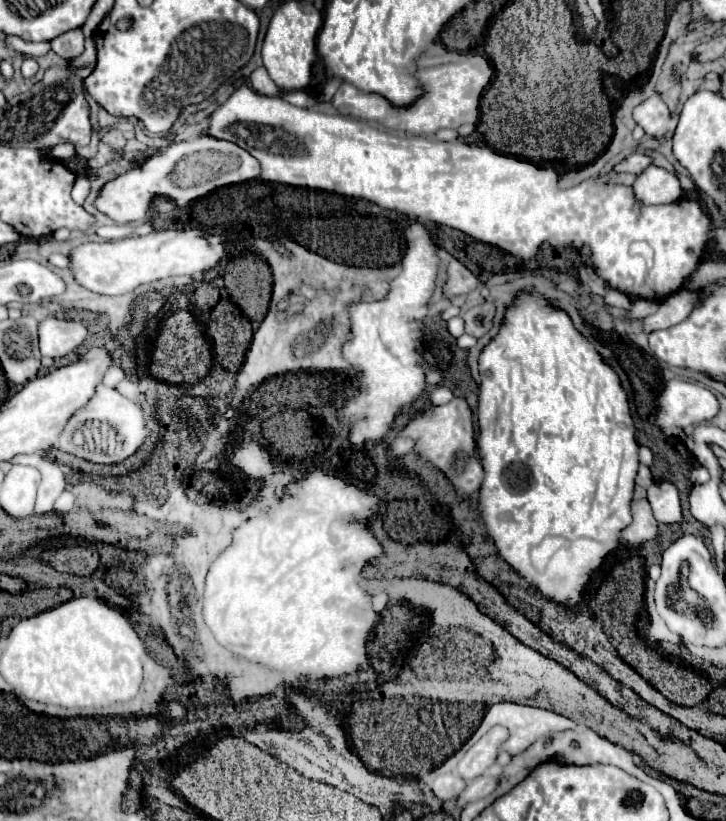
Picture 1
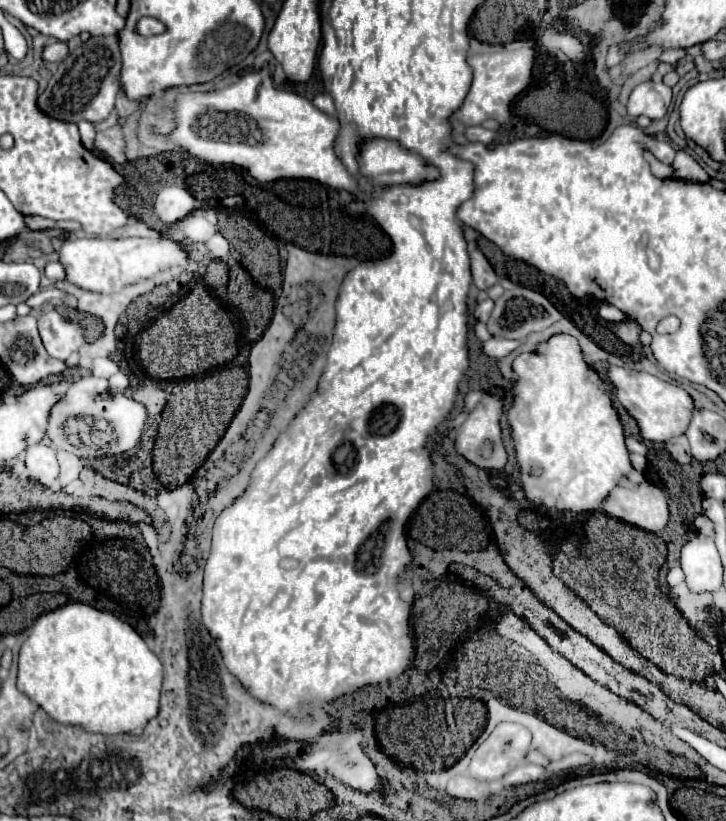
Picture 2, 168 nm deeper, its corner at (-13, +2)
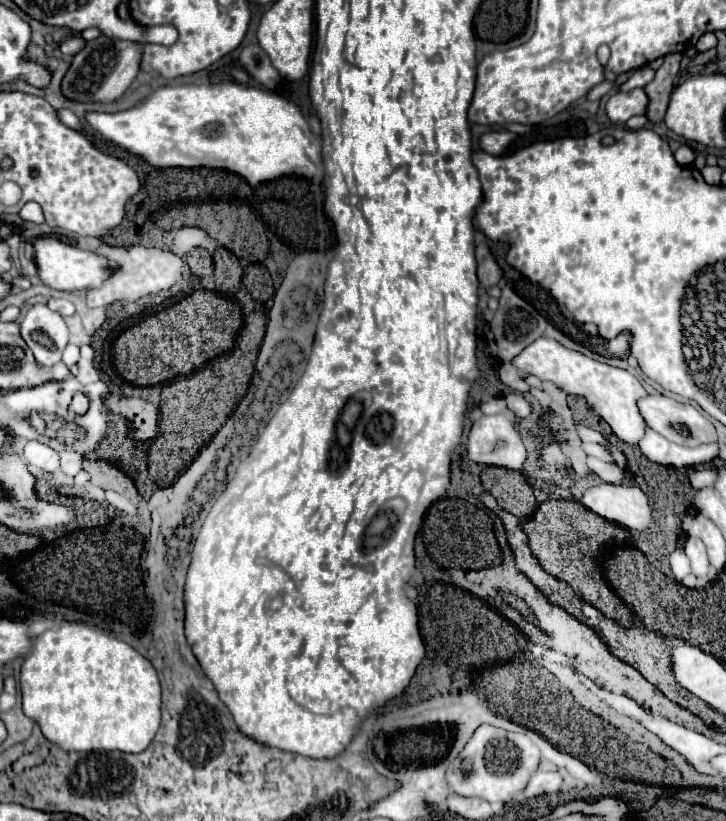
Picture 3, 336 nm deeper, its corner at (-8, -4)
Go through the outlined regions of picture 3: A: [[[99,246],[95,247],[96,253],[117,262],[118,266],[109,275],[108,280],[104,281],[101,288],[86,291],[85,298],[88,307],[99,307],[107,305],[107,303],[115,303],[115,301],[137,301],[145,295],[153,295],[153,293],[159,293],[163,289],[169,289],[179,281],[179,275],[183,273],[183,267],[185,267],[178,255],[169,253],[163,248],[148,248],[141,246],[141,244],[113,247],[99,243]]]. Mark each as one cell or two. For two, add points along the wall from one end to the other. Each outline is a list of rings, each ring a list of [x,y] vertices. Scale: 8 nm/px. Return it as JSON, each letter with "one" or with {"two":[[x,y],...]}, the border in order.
{"A":"one"}

